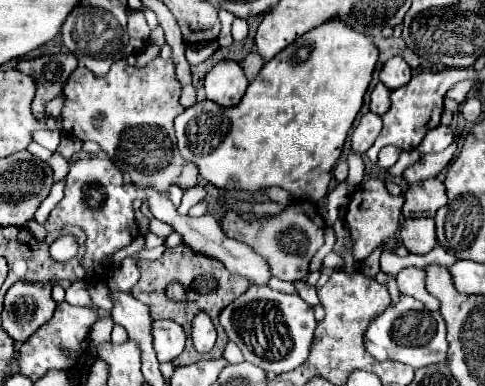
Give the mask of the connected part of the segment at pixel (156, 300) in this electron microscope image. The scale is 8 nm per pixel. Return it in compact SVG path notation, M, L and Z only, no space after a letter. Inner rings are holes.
M185 245L167 249L163 253L163 257L157 259L157 261L137 261L137 267L141 271L141 279L137 281L137 285L131 291L133 297L149 305L151 317L155 317L155 319L171 319L171 321L179 323L185 329L185 333L187 333L187 345L185 345L183 357L187 357L185 359L187 365L195 363L199 359L215 359L215 357L219 359L221 353L223 353L223 349L225 349L225 345L227 345L227 335L221 335L221 345L215 345L209 355L197 355L197 351L193 349L191 339L189 339L191 321L201 311L207 311L213 317L213 321L217 321L219 311L223 307L227 307L233 299L237 299L241 293L247 291L247 287L251 285L249 279L243 279L241 275L235 275L235 273L227 271L227 267L223 267L223 263L219 263L217 259L189 253L189 249ZM175 281L185 287L185 291L187 291L187 303L175 303L175 301L167 299L165 289L167 289L167 285L171 285Z

